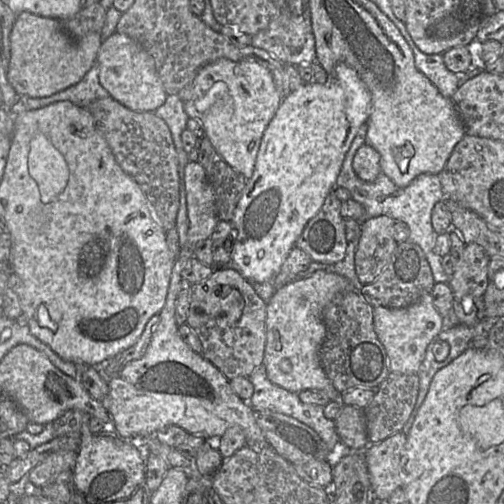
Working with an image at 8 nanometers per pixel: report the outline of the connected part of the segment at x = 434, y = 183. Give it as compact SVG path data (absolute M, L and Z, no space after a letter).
M367 124L360 127L348 152L346 153L342 168L336 180L337 187L346 188L351 199L360 203L365 209L365 221L376 216L387 215L395 221L402 221L409 227L410 234L407 241L419 245L431 267L435 283L449 283L448 276L442 266L442 257L434 252L438 234L432 227L432 211L435 204L444 199L444 194L439 176L436 174L420 174L405 188L399 188L384 173L380 173L373 182L361 180L353 169L353 159L356 151L367 141Z

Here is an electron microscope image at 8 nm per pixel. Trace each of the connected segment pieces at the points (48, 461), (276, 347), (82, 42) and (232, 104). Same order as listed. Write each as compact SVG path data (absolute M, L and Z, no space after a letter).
M61 450L51 453L34 466L27 477L35 486L47 486L53 483L60 473L68 470L73 471L77 455L78 451L73 450Z
M318 270L304 279L276 288L266 308L266 344L263 365L268 379L292 393L320 390L330 401L341 401L339 393L325 374L320 362L320 347L326 335L323 311L338 293L355 290L345 277Z
M21 12L16 16L10 33L7 79L20 96L49 97L77 84L97 64L101 43L100 33L91 32L73 40L65 32L60 20Z
M221 58L198 71L193 83L192 97L184 102L184 109L190 118L197 119L203 124L205 136L209 138L224 161L248 180L254 172L264 131L278 110L282 99L267 68L255 61L234 62Z

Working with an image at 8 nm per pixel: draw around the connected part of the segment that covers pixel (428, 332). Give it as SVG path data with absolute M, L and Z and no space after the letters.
M425 294L405 308L373 307L373 318L377 337L388 356L389 373L418 375L427 347L444 329L444 317L433 305L432 294Z

